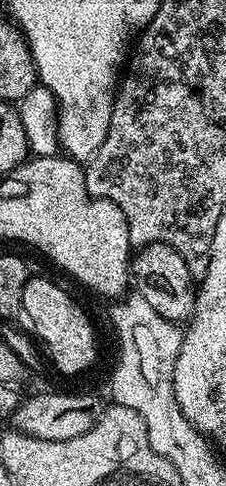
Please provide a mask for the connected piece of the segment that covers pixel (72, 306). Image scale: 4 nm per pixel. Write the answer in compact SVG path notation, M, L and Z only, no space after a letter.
M30 276L25 282L21 303L24 321L29 321L28 329L39 343L49 366L53 365L61 374L81 374L92 368L97 358L97 334L93 331L93 322L59 283Z

